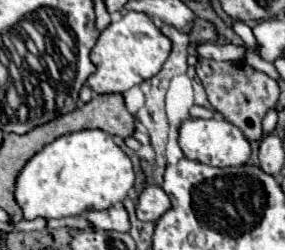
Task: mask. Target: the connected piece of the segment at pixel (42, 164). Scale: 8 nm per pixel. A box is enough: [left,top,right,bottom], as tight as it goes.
[16,129,134,219]

